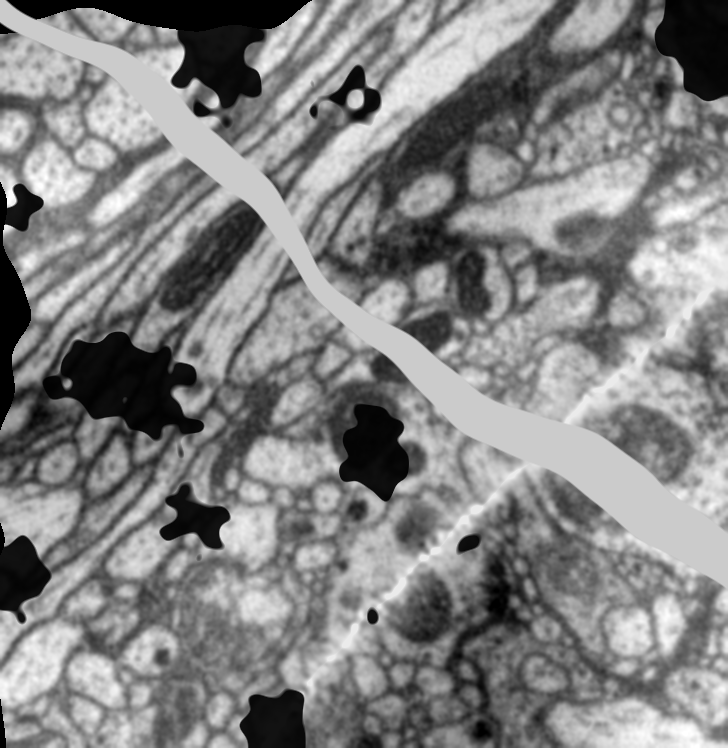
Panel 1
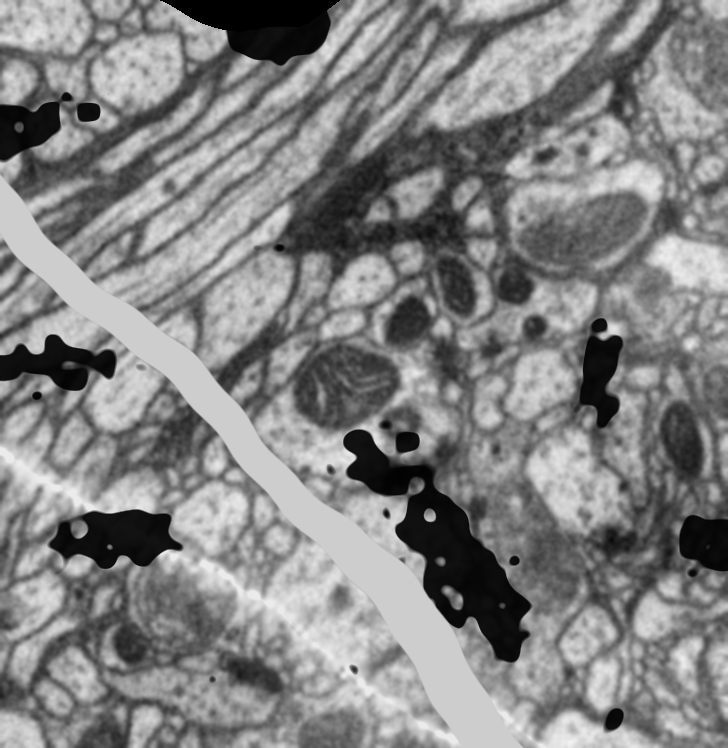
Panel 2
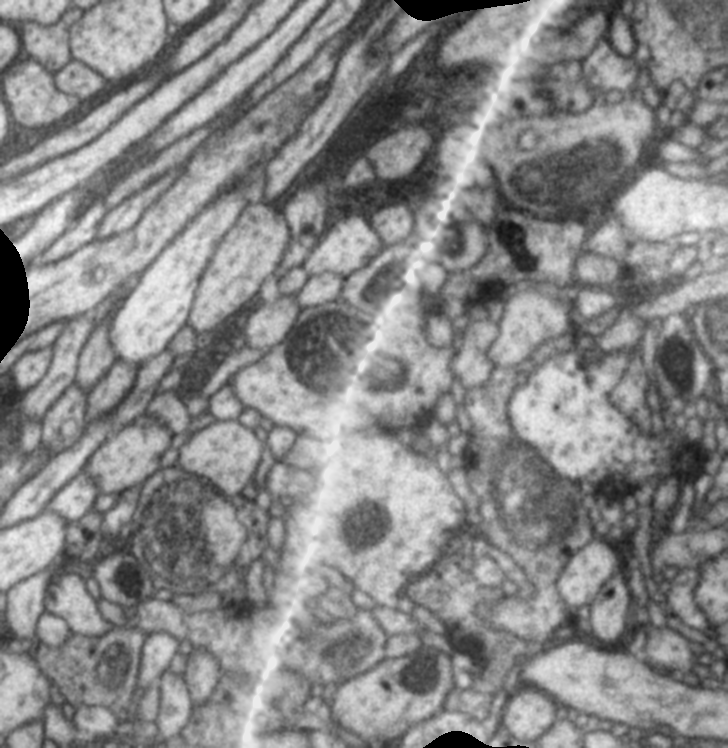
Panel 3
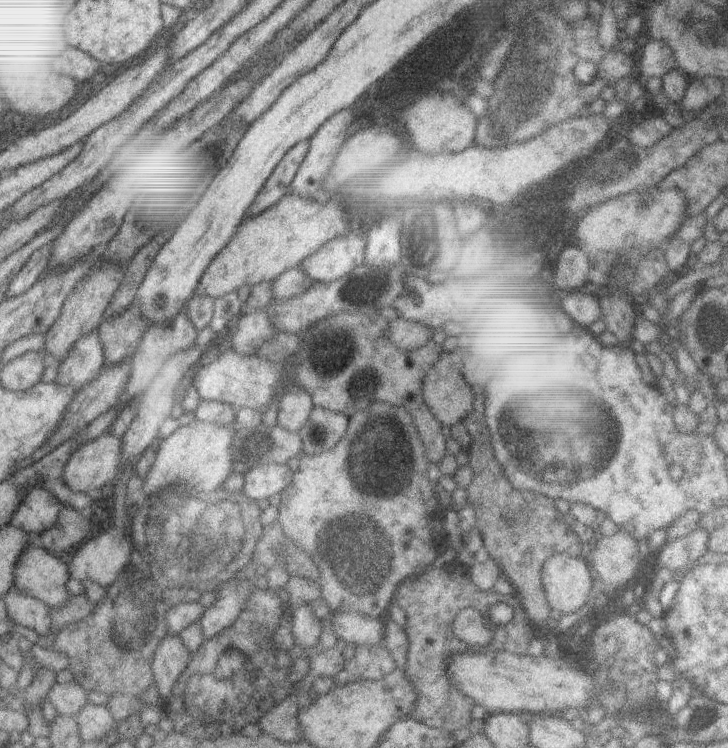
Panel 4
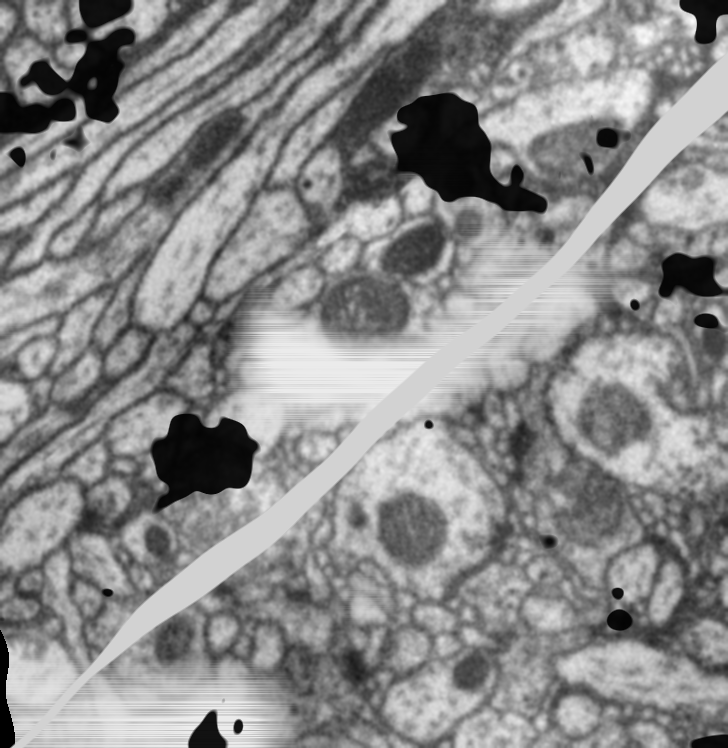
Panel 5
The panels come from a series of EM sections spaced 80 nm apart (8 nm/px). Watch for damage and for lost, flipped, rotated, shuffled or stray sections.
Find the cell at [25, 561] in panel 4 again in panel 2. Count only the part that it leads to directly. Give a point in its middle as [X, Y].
[81, 677]

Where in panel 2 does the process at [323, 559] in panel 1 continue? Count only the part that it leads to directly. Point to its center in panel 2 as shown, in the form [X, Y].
[279, 539]

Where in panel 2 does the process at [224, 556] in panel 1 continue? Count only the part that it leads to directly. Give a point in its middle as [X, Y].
[216, 513]

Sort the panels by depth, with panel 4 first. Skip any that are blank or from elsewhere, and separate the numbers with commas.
4, 1, 5, 3, 2

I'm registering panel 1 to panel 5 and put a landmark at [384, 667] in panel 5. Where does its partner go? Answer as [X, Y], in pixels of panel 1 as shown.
[393, 730]

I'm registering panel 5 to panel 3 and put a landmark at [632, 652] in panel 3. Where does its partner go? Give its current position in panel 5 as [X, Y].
[687, 646]

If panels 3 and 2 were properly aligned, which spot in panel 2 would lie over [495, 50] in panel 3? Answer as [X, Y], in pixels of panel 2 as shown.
[501, 96]

